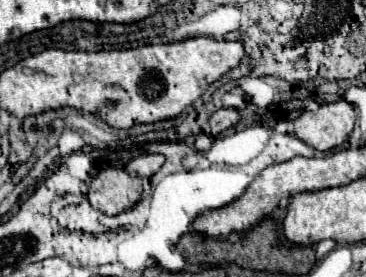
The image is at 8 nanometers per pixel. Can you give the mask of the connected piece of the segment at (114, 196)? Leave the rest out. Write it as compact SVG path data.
M104 169L90 185L90 205L106 215L120 215L132 209L144 195L140 179L130 177L124 169Z

